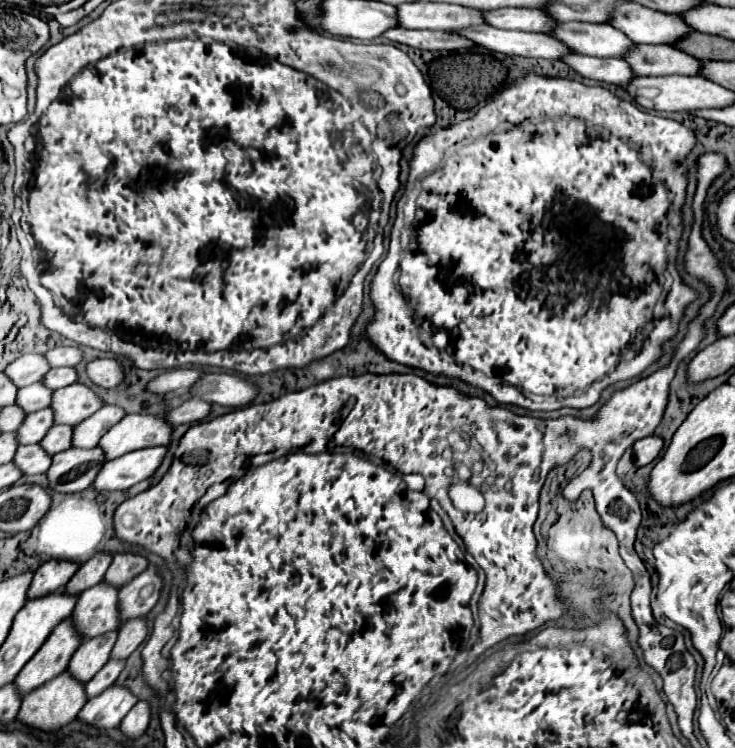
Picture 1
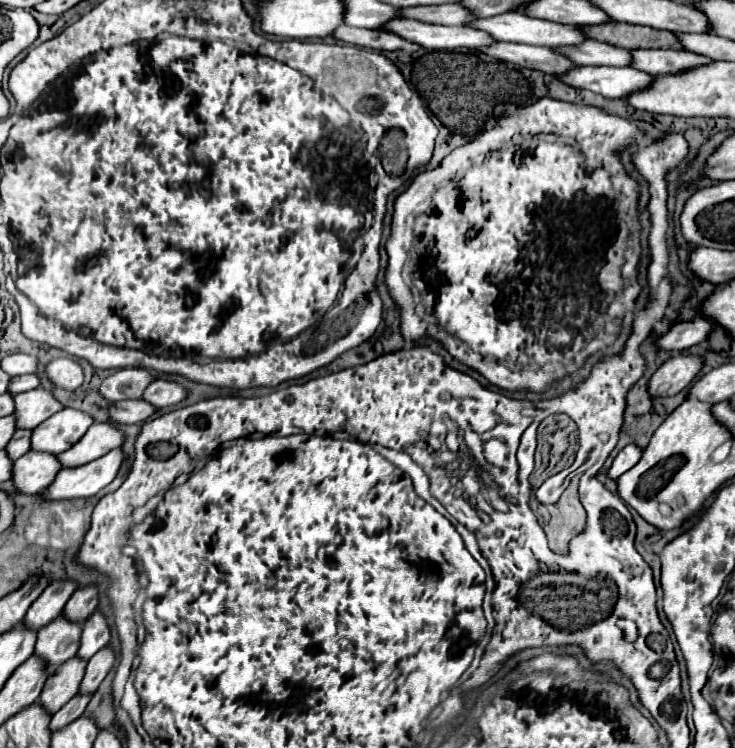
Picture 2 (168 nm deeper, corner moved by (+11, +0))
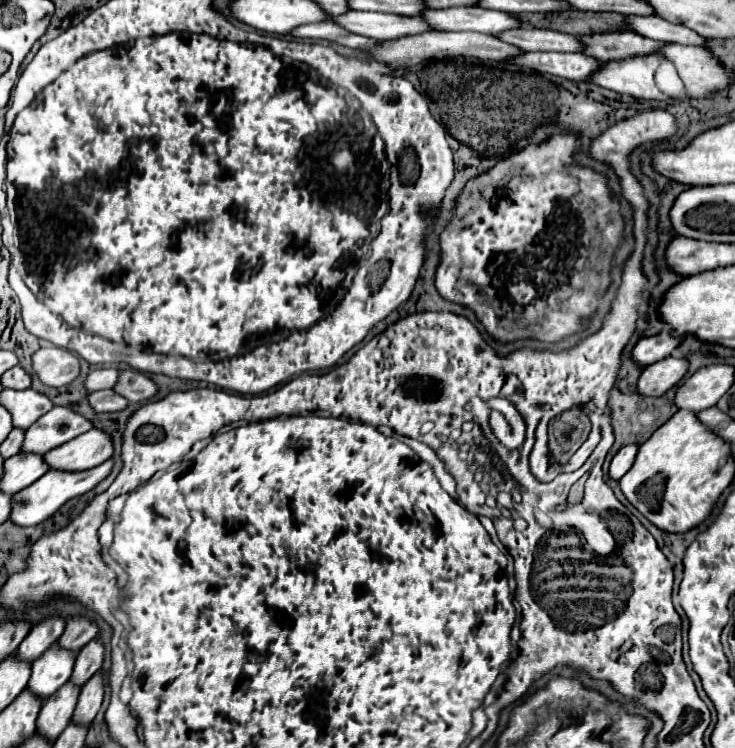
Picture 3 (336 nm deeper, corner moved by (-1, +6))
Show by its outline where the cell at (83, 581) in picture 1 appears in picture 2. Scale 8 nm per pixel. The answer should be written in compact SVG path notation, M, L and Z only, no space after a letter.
M52 582L30 606L26 614L26 628L38 630L62 614L66 600L76 590L74 582Z

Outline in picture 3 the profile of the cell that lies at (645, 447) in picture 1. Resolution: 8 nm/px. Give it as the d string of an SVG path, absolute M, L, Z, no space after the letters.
M630 444L630 446L624 446L612 460L610 464L610 478L612 480L620 480L634 464L636 460L636 454L638 454L638 444Z

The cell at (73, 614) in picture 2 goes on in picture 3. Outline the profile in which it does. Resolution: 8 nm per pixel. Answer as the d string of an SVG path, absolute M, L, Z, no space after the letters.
M72 616L66 624L64 634L60 636L58 644L70 650L80 650L86 642L90 642L92 638L96 638L98 634L98 626L92 618L88 616Z

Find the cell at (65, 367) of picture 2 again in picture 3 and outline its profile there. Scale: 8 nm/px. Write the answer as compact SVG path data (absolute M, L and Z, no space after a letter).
M58 346L42 348L32 356L34 374L48 386L68 386L80 374L78 358Z

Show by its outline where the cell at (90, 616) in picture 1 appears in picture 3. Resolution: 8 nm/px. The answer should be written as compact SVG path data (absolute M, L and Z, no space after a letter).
M56 642L44 654L40 654L40 658L34 660L28 688L38 696L48 698L64 682L70 680L70 674L74 670L74 660L76 660L74 652L72 650L64 650Z

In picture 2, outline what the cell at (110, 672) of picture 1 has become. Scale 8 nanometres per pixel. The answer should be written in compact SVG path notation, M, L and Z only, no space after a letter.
M76 694L66 706L62 706L62 708L52 716L52 720L50 720L50 732L54 732L56 728L64 728L64 724L76 720L76 718L84 712L84 708L86 708L88 702L90 702L90 696Z

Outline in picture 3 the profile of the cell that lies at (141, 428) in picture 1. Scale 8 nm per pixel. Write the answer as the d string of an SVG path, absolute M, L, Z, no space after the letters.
M92 428L86 434L50 450L44 460L54 470L88 470L106 462L114 454L112 436L106 430Z

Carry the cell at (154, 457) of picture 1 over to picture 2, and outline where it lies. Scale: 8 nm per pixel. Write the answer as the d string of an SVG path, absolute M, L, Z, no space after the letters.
M116 448L80 468L64 468L60 476L42 492L38 494L42 500L68 500L68 498L88 498L98 494L104 486L108 486L122 464L122 450Z

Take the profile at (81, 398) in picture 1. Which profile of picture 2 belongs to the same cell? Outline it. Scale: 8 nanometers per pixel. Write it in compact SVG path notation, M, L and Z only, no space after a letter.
M28 390L14 396L16 428L36 428L48 416L62 410L62 404L46 390Z

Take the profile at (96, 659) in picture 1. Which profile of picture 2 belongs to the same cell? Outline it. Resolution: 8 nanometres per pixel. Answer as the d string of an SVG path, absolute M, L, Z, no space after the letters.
M72 658L62 666L58 666L56 672L48 676L42 688L42 694L38 698L40 706L48 714L56 714L56 708L62 708L72 696L76 696L84 670L86 670L86 660L82 658Z

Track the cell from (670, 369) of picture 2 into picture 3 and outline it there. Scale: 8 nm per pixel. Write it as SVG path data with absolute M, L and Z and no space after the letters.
M668 356L644 368L638 390L644 396L662 396L688 374L688 360L682 356Z

